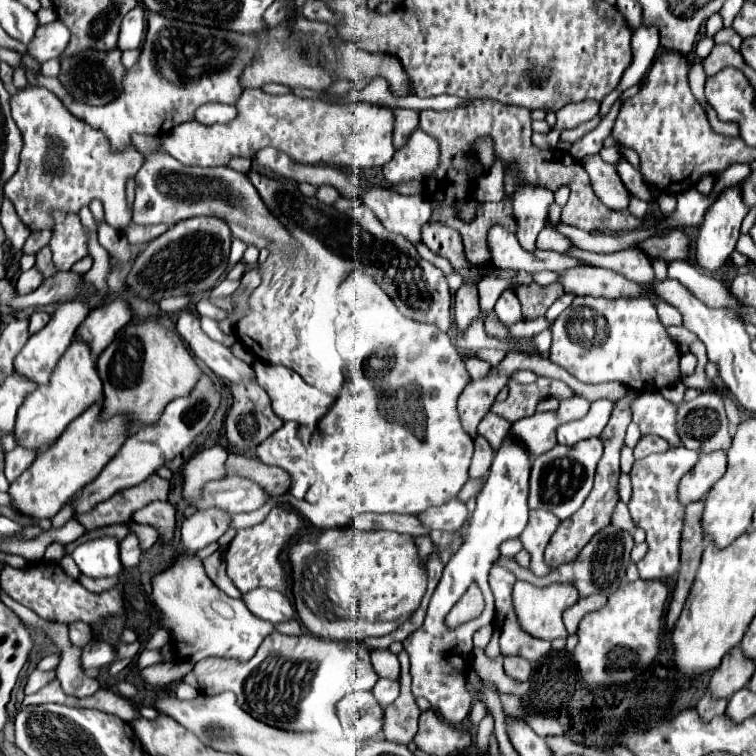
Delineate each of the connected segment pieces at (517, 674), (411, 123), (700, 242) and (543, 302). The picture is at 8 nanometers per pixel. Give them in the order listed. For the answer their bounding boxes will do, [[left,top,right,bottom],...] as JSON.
[[503,656,531,680],[395,108,419,148],[695,186,749,272],[515,284,563,320]]

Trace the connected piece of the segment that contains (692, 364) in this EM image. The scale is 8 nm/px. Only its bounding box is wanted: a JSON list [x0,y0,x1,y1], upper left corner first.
[680,352,697,376]

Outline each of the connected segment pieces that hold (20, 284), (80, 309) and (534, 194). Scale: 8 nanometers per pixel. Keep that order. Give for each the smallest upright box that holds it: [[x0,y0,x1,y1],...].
[[15,268,43,294],[13,300,89,386],[513,186,553,252]]

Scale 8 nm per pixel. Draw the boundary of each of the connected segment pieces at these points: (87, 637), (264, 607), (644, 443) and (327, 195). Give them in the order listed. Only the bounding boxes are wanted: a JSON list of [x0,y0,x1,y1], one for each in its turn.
[[68,622,93,647],[243,588,295,624],[635,436,669,460],[315,186,341,204]]

